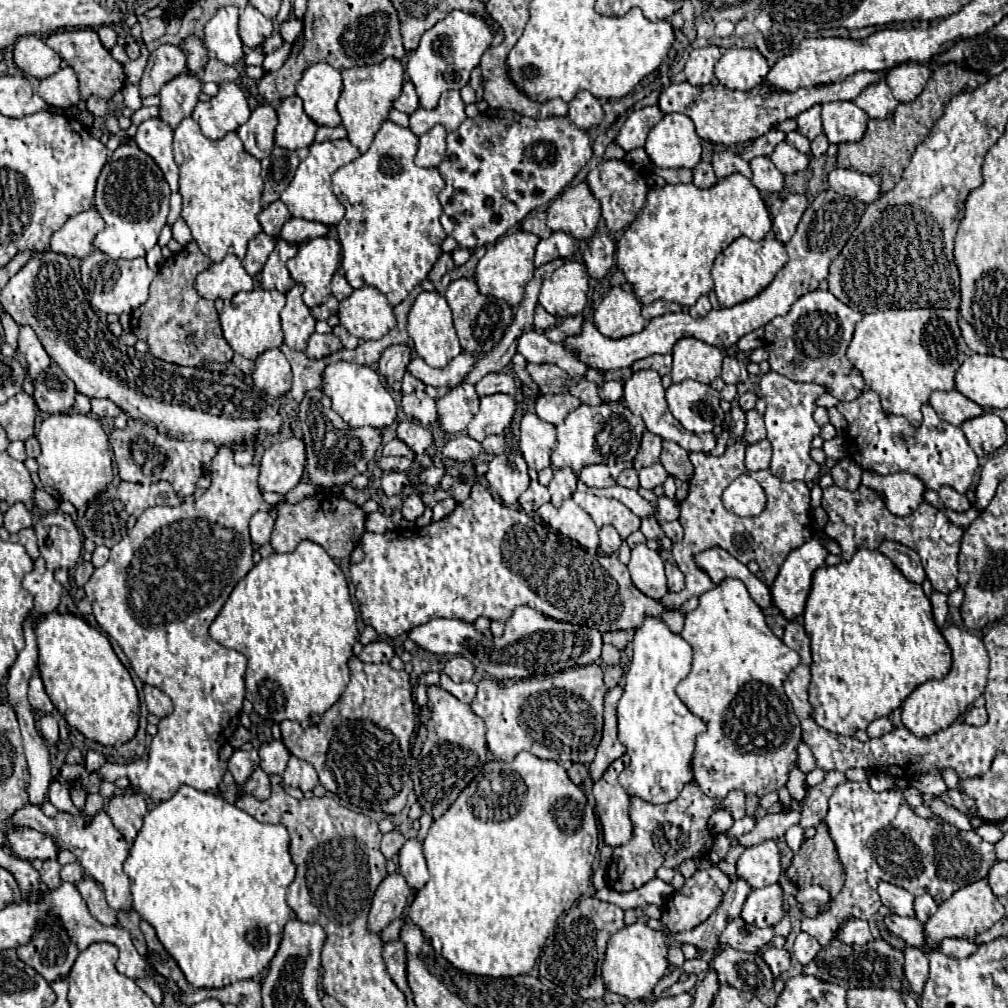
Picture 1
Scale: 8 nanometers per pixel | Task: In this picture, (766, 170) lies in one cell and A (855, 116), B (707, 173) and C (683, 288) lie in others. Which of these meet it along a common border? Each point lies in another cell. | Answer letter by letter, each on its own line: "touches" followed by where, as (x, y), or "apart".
A: apart
B: apart
C: touches (756, 187)

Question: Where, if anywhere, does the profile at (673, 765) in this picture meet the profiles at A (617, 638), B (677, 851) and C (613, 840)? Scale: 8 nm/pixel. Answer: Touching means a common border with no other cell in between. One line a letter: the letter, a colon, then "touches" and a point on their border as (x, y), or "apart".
A: touches (631, 639)
B: touches (661, 803)
C: touches (620, 773)

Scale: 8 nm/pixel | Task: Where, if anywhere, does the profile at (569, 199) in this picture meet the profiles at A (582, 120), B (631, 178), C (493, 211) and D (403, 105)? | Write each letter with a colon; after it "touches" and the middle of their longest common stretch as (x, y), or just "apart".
A: apart
B: touches (596, 199)
C: touches (559, 193)
D: apart

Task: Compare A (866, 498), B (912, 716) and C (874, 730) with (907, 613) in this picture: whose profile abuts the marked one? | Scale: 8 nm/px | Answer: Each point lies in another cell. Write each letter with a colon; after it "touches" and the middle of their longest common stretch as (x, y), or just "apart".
A: touches (858, 550)
B: touches (935, 679)
C: touches (875, 719)

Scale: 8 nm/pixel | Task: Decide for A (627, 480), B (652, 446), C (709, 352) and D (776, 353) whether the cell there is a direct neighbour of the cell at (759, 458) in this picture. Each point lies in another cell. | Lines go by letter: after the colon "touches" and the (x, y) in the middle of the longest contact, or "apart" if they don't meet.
A: apart
B: apart
C: apart
D: apart

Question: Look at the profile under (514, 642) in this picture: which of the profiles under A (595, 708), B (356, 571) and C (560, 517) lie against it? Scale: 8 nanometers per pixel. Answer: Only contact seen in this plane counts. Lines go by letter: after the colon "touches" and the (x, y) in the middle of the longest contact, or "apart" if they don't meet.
A: touches (506, 681)
B: touches (554, 619)
C: apart

